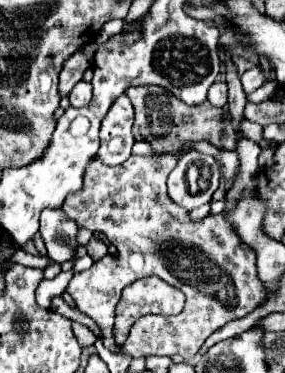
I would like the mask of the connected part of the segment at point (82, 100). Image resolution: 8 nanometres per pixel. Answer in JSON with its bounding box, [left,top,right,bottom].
[70,81,92,107]

